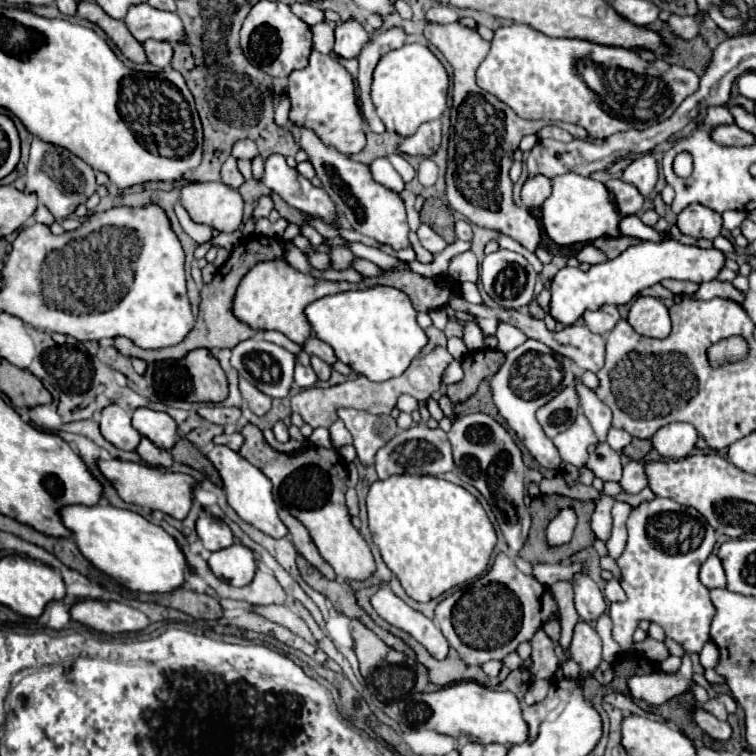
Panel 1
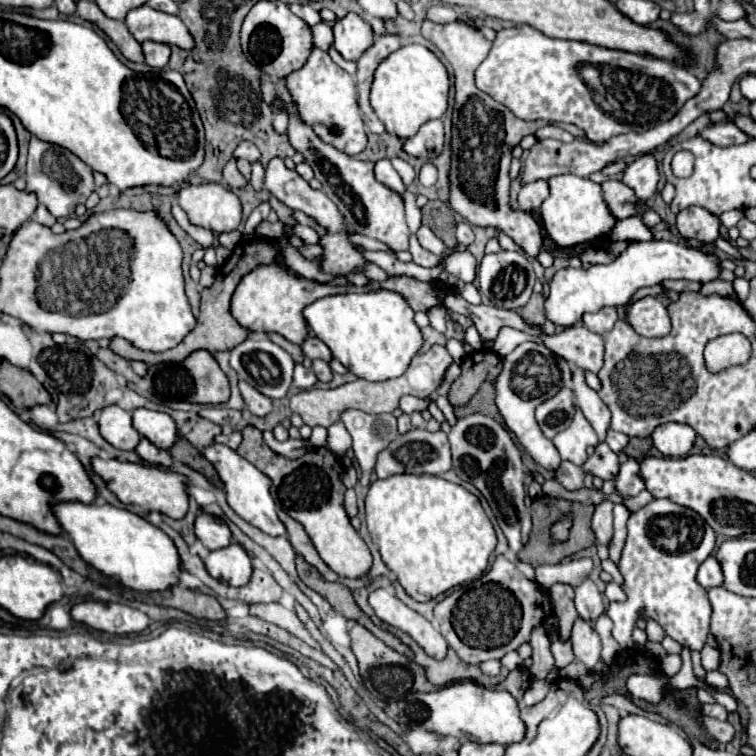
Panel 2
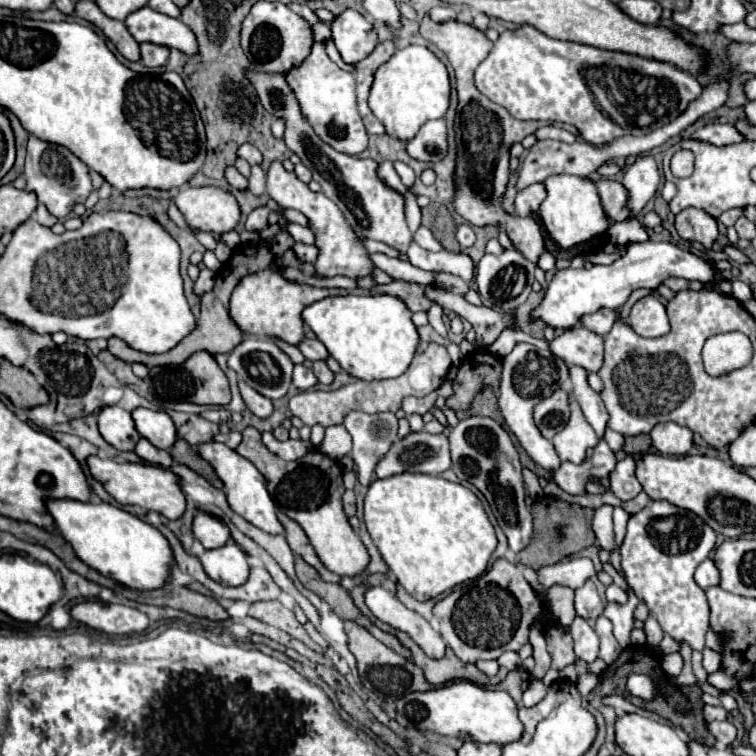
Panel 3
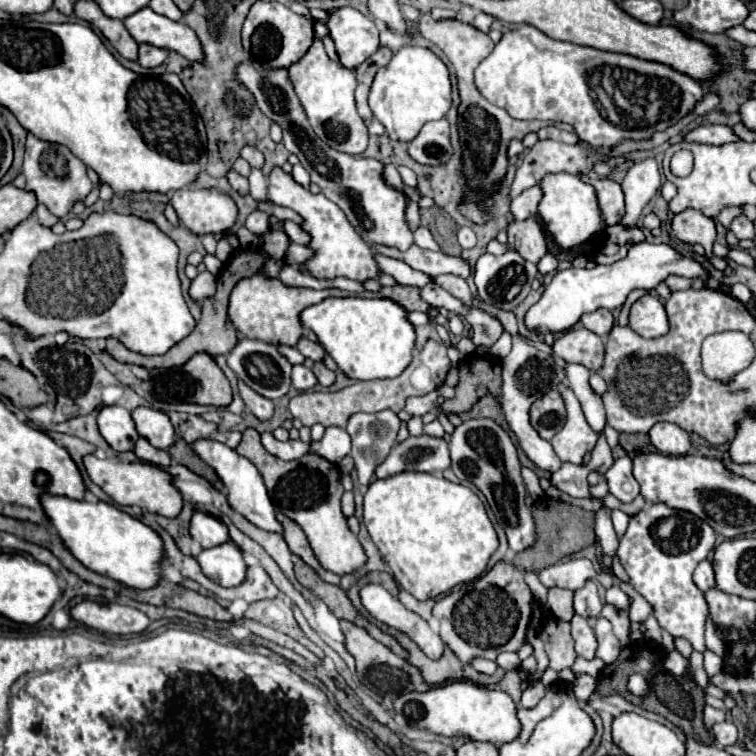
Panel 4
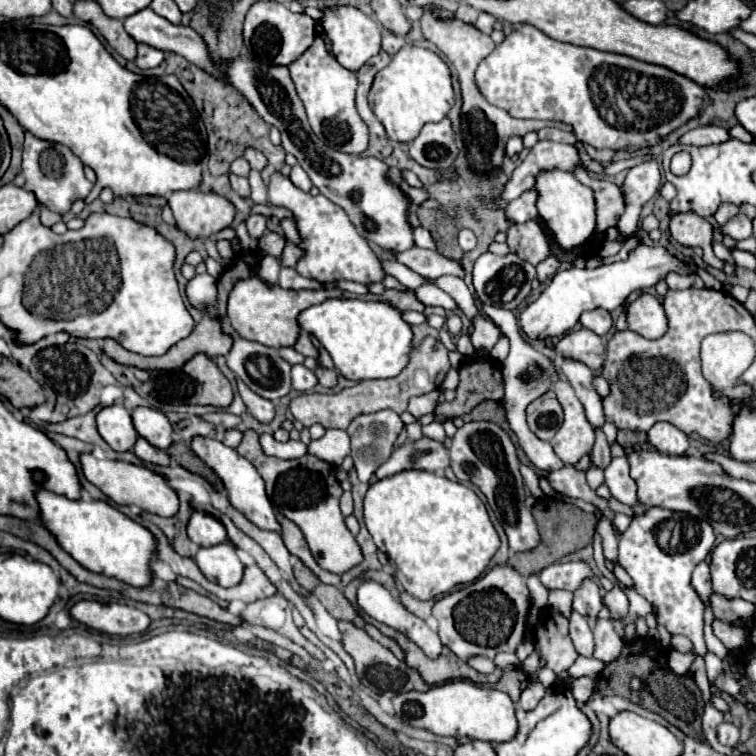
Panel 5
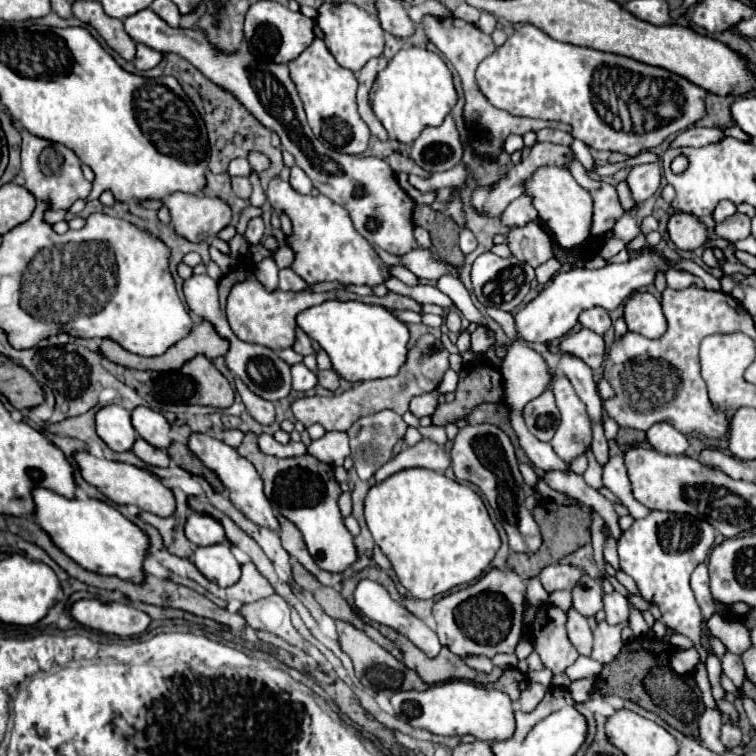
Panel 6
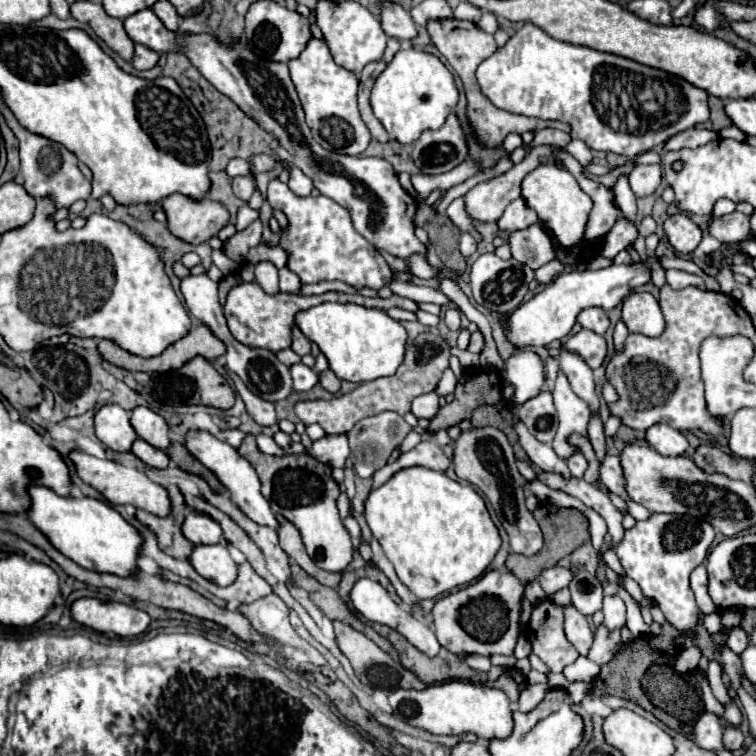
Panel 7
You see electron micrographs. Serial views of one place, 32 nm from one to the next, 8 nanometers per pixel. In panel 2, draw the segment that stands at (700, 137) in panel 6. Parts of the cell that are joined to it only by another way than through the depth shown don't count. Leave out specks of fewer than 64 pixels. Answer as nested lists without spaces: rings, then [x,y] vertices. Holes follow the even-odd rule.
[[[724,122],[724,124],[710,124],[702,130],[702,136],[718,146],[734,146],[734,144],[746,144],[752,138],[744,134],[736,124]]]

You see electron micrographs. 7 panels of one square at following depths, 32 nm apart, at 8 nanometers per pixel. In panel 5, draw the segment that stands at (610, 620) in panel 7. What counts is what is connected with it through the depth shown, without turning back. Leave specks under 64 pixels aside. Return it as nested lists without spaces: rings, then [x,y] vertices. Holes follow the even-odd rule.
[[[614,586],[610,592],[606,592],[606,596],[604,596],[604,604],[610,608],[612,618],[614,619],[625,619],[628,614],[628,598],[626,598],[626,594],[624,594],[618,586]]]

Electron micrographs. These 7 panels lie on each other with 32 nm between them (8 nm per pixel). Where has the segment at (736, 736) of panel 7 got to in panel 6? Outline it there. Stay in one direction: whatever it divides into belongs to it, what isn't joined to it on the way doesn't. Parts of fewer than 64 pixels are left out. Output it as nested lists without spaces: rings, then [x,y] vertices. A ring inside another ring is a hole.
[[[722,724],[722,730],[720,730],[720,740],[726,748],[736,748],[740,746],[740,740],[742,740],[742,734],[740,734],[740,728],[736,724]]]

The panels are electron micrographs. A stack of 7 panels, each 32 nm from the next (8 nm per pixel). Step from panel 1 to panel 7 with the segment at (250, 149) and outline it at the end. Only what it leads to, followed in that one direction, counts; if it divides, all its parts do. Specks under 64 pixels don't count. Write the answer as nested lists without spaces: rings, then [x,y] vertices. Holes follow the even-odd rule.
[[[254,154],[254,156],[250,158],[250,164],[254,166],[256,172],[266,172],[266,170],[272,170],[272,168],[274,168],[272,156],[266,156],[266,154]]]

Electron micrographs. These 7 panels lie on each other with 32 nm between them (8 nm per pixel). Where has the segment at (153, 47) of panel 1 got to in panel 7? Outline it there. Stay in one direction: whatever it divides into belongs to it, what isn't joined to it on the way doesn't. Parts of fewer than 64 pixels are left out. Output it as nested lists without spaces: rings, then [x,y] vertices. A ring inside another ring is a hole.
[[[136,44],[136,52],[134,52],[134,58],[132,58],[132,64],[136,70],[150,70],[158,64],[158,52],[142,46],[142,44]]]

